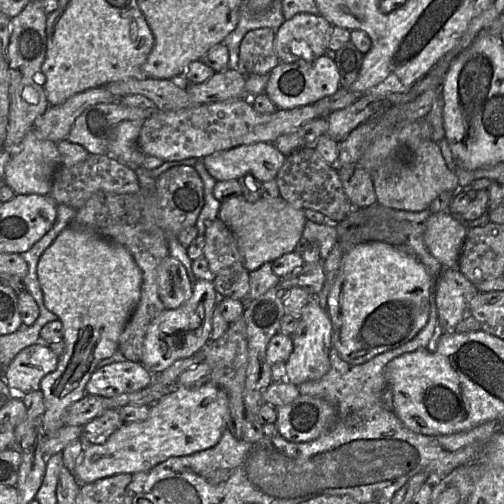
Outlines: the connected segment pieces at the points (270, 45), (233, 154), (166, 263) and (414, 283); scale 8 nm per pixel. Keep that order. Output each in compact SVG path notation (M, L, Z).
M268 27L247 32L231 69L240 69L245 75L269 74L281 62L274 47L275 34L275 30Z
M258 142L218 151L202 159L216 181L238 180L252 175L260 182L275 179L286 156L273 143Z
M168 255L157 267L158 294L165 309L176 309L193 294L193 285L186 268L176 258Z
M385 242L361 243L344 253L339 272L327 300L332 322L332 346L351 365L363 364L378 354L395 349L412 340L426 325L434 279L415 257Z

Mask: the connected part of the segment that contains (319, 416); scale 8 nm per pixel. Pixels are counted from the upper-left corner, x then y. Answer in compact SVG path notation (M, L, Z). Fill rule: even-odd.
M299 395L276 411L274 424L278 434L294 443L317 439L338 420L336 408L331 403L309 395Z

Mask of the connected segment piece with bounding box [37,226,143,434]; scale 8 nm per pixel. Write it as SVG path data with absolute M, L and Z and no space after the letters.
M73 226L66 227L43 252L37 264L37 277L46 308L62 322L65 342L65 351L59 355L57 368L40 382L45 403L43 433L53 434L64 426L67 409L86 395L86 385L98 363L118 350L119 337L140 300L143 277L126 247L97 235L92 229Z

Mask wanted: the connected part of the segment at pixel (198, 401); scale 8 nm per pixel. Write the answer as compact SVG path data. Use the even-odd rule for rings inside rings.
M210 381L197 388L177 386L170 394L151 405L146 420L124 423L103 444L85 444L85 451L73 474L80 484L87 484L117 474L145 472L170 457L187 456L214 447L227 425L228 397L224 390Z

